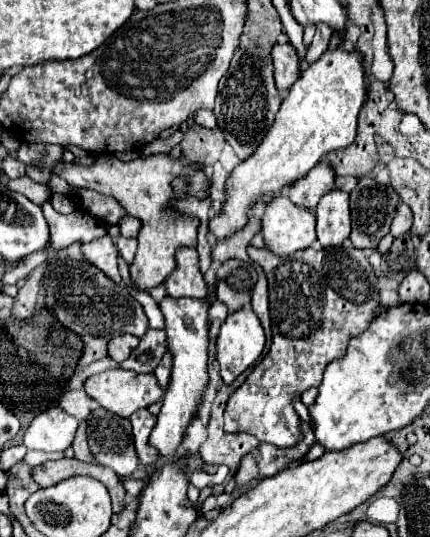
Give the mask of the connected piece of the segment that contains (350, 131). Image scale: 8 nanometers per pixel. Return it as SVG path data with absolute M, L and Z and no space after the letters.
M334 49L334 51L326 51L316 63L312 63L308 69L304 69L300 73L300 79L290 87L288 95L284 97L280 111L276 113L274 125L268 131L268 135L262 139L262 143L258 145L256 153L250 155L246 161L242 161L232 175L226 181L226 193L228 193L228 201L222 209L222 213L214 219L210 219L210 229L216 235L216 239L222 239L226 235L232 235L234 231L238 231L240 227L244 227L246 223L246 211L256 203L262 201L264 197L270 197L274 193L278 193L284 185L304 177L314 165L320 163L320 159L330 153L330 151L338 151L344 149L348 145L354 143L356 139L356 125L358 125L358 113L364 107L364 103L368 101L368 77L366 77L366 69L364 69L364 59L362 53L356 51L344 51L344 49Z

